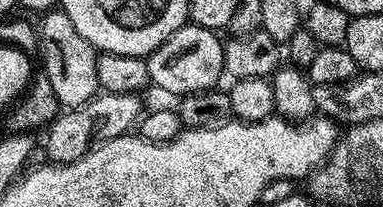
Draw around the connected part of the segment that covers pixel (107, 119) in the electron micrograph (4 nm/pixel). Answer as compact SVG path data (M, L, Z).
M98 92L97 96L92 97L86 105L80 105L78 109L66 110L58 114L56 120L47 127L45 135L45 153L50 162L68 163L79 159L77 149L83 149L87 153L94 144L93 136L97 133L96 140L112 141L115 137L126 136L129 129L138 124L142 116L142 98L135 93L107 93Z

